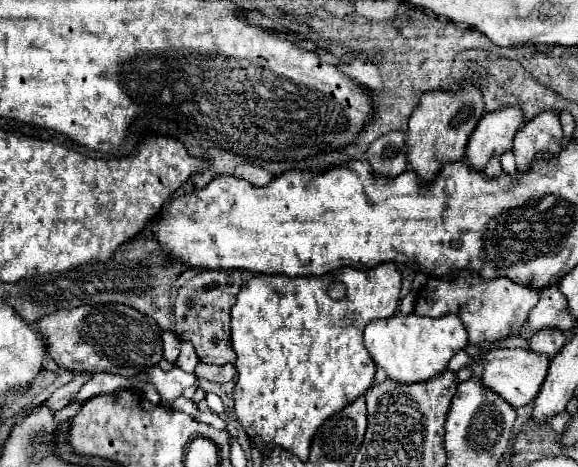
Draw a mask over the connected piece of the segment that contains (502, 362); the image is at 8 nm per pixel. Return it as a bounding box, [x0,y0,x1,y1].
[448,347,550,407]

